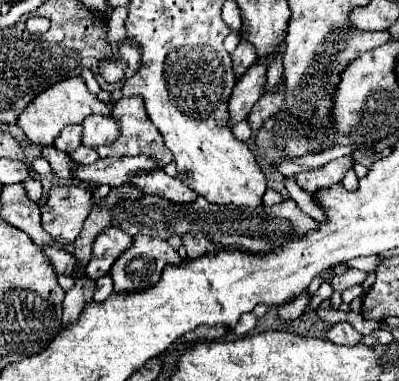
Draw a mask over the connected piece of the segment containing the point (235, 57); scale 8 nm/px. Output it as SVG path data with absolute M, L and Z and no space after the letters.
M240 31L240 45L236 47L236 51L232 53L232 63L234 63L234 73L236 73L236 79L250 67L250 63L256 61L256 49L254 45L242 37L242 31Z

